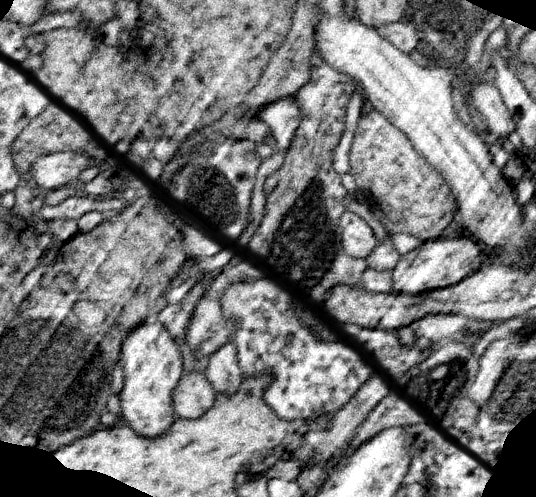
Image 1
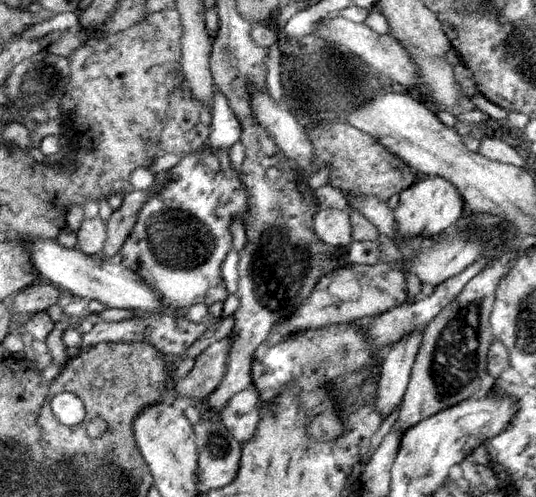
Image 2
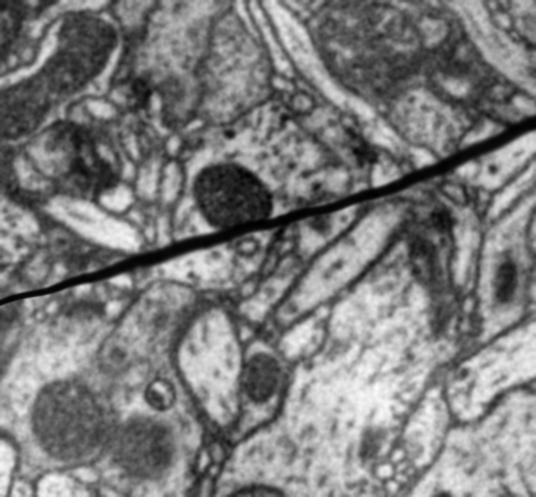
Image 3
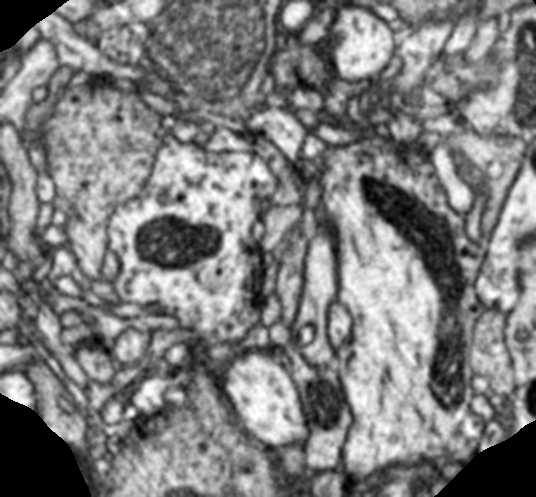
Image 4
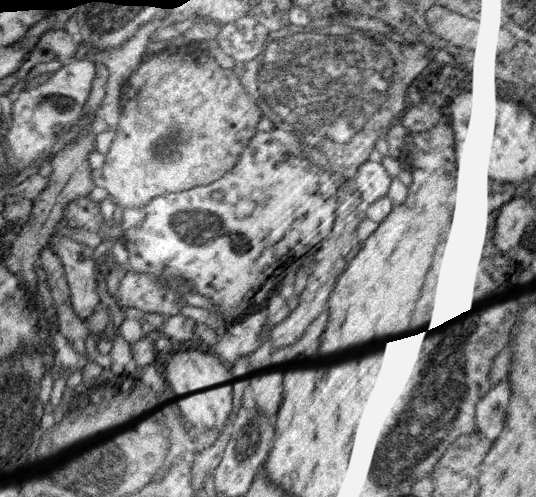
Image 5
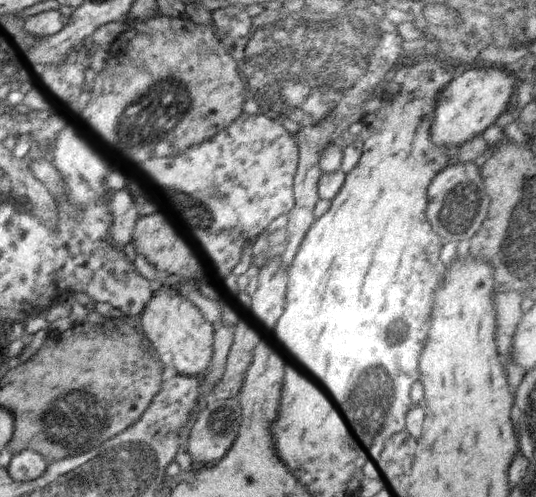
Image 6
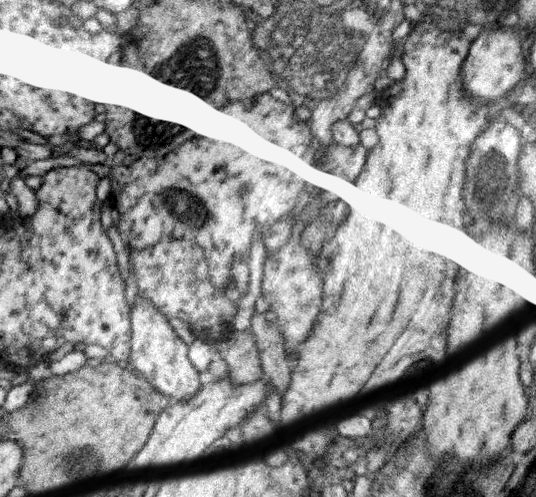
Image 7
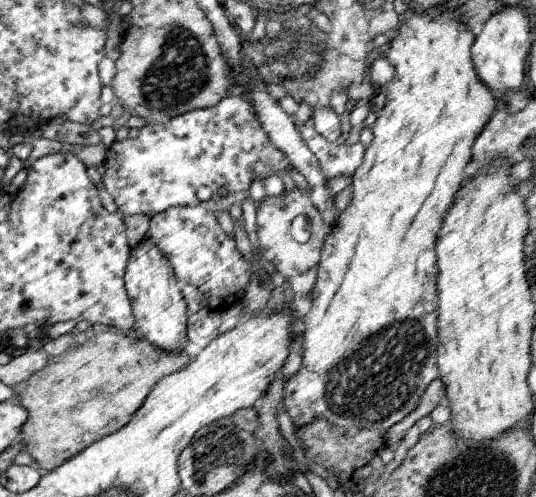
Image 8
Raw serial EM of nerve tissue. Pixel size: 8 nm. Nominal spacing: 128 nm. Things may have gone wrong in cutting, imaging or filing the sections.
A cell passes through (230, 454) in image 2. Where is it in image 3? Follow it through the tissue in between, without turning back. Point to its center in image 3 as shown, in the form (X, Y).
(264, 372)

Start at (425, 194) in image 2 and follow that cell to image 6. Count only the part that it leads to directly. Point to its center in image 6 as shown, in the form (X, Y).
(475, 98)

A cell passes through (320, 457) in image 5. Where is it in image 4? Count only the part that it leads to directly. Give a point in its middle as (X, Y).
(407, 270)

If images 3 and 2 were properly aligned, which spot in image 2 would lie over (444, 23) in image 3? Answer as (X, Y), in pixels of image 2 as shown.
(400, 75)

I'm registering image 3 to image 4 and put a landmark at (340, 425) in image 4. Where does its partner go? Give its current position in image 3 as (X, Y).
(257, 412)

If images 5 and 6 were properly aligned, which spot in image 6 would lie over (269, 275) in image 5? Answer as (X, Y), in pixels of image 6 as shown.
(233, 255)

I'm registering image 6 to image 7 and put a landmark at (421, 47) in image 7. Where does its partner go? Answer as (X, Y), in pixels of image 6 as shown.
(413, 61)

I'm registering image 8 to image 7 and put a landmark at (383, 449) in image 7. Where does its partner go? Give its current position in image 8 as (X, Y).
(402, 473)

